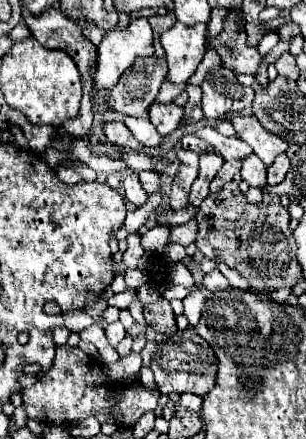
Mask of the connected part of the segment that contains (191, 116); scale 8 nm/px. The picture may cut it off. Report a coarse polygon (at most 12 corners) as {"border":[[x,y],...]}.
{"border":[[188,86],[190,98],[184,106],[184,124],[204,118],[200,108],[202,90]]}

